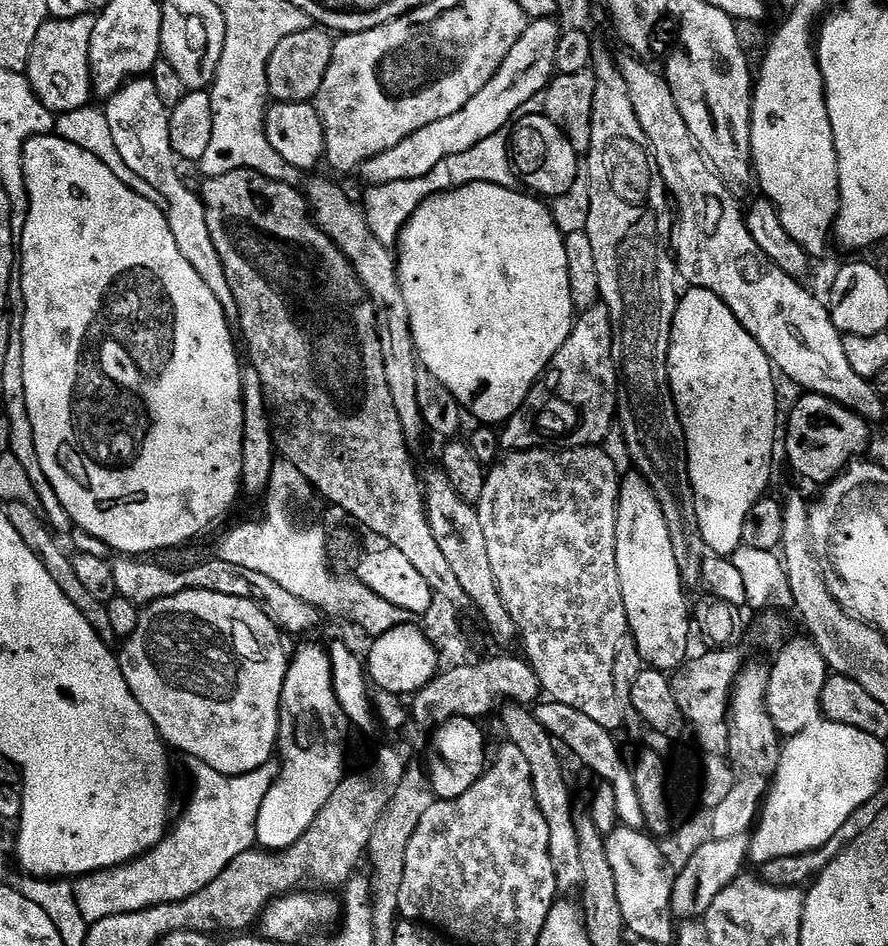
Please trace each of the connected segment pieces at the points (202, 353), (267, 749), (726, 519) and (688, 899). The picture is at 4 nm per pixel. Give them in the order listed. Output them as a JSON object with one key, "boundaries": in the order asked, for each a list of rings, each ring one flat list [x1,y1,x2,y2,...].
{"boundaries":[[[57,134,29,136,24,141,24,181,28,191,28,217,26,226,18,237,18,283,22,286,22,298,25,300,24,325,21,330,22,379,25,383,26,412,30,418,30,426,34,430,34,446,38,450,38,462,42,466,42,474,46,474,50,486,54,486,54,494,58,494,58,502,62,502,66,514,70,514,73,525,77,529,81,528,86,535,101,540,106,547,113,548,116,554,127,554,129,557,136,558,141,554,152,554,148,552,160,552,163,548,176,548,179,544,194,539,199,532,206,531,235,502,236,495,241,495,242,492,240,483,242,478,242,382,240,381,242,363,240,364,239,358,236,357,236,344,232,341,233,325,226,318,218,298,214,298,206,282,198,278,194,266,190,266,190,262,182,258,182,253,174,243,174,234,170,234,170,222,165,209,148,202,134,190,130,190,129,186,123,185,94,154,74,146,73,142,64,141]],[[191,588,188,592,179,592,170,598,162,598,158,602,147,605,141,611,136,629,131,636,123,641,124,653,119,653,120,669,126,678,126,686,134,694,138,706,146,710,146,714,154,722,154,726,165,743,165,745,177,748,185,752,186,757,193,761,200,761,206,767,226,776,244,775,247,772,259,773,260,767,272,756,272,751,278,748,278,737,280,734,280,714,282,711,282,686,288,673,290,654,282,648,283,635,266,614,254,602,242,598,230,598,230,594,214,594,210,590,198,590]],[[689,287,688,293,681,295,676,301,676,313,672,319,672,333,670,334,670,350,668,351,668,381,672,391,672,401,680,415,680,421,684,427,684,441,688,447,688,473,696,499,698,510,698,530,702,530,702,542,705,549,714,556,727,556,731,558,742,545,742,525,746,520,746,514,750,512,750,506,758,502,765,495,768,483,772,480,772,451,778,448,778,432,776,436,776,380,772,364,768,361,768,355,754,342,754,338,734,318,730,306,718,298,718,294,710,294,710,290]],[[749,833,737,834,732,838,706,842,697,848,691,849,688,861,684,869,675,873,672,881,672,915,676,918,700,918,707,912,710,902,718,898,720,891,730,881,741,875,740,868,746,864,746,857,750,852]]]}

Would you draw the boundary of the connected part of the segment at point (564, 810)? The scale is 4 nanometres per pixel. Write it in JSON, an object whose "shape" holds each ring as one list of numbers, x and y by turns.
{"shape":[[508,706,504,712,504,724,508,727,507,739,512,741,526,760,530,782,533,783,534,798,537,799,538,809,549,826,549,850,556,871,556,883,561,889,577,887,582,878,582,858,578,858,578,834,574,830,574,798,564,781,564,768,556,757,557,745,549,732,536,721,535,715,523,707]]}

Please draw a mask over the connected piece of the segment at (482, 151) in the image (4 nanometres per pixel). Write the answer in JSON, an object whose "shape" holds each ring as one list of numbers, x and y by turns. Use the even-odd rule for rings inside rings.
{"shape":[[507,131,490,134,490,138,482,138,482,142,470,146,470,150,462,154,454,154,450,162,443,160,421,178,371,185,366,188,363,198,360,198,360,204,366,224,373,231,374,238,387,248,392,248,399,243,402,229,422,201,447,191,450,185,461,188,467,184,497,184,503,188,513,187,514,169,510,159,510,136]]}

